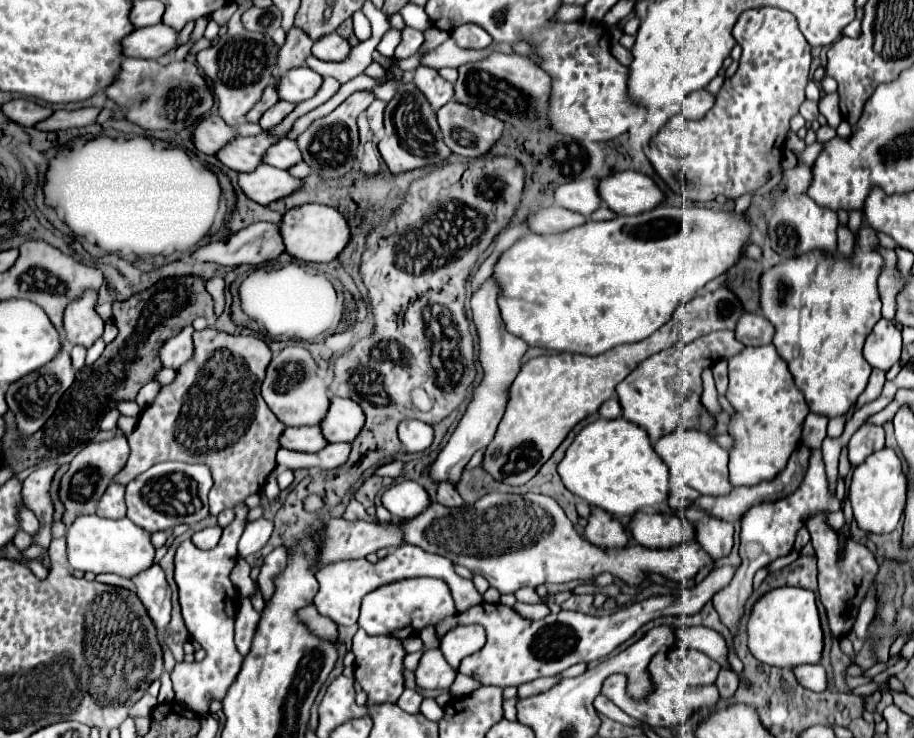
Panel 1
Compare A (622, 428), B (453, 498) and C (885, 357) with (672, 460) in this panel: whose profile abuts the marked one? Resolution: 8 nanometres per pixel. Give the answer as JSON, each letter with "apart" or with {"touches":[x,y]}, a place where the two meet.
{"A":{"touches":[662,461]},"B":"apart","C":"apart"}

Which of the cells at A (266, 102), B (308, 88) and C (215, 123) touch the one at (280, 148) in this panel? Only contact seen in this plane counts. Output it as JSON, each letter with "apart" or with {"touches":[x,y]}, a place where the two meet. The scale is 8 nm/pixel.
{"A":"apart","B":"apart","C":"apart"}

